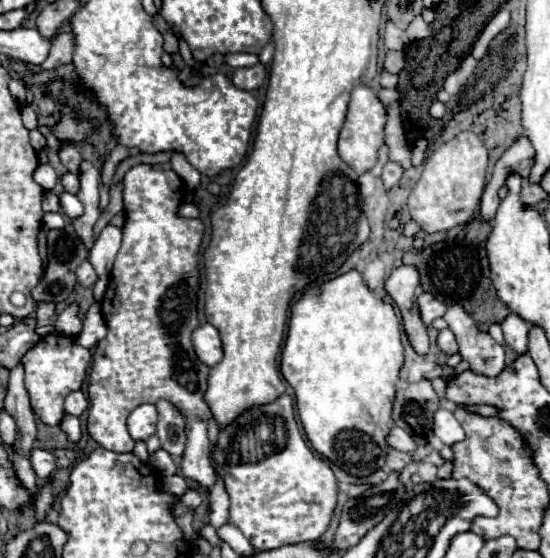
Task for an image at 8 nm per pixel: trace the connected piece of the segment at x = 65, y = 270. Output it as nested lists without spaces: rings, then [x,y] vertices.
[[[65,230],[47,232],[47,268],[41,282],[31,290],[37,304],[61,302],[75,288],[75,270],[87,258],[83,242],[71,242]]]

